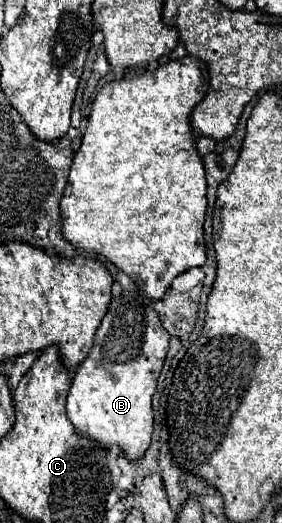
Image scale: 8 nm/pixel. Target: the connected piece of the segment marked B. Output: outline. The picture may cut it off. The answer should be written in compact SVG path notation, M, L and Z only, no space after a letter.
M134 290L122 296L124 298L112 298L108 314L104 316L96 332L94 348L74 374L66 410L78 436L86 436L104 450L118 446L120 454L128 460L140 460L146 454L152 438L152 394L156 392L156 380L168 354L168 332L162 328L158 314L154 312L152 304L148 304L148 298L142 292Z

